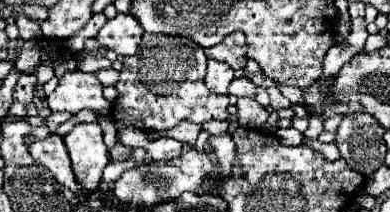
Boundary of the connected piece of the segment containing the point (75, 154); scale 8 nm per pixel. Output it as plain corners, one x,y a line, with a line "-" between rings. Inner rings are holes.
97,122
77,124
63,140
73,162
77,182
81,182
81,188
87,192
95,190
103,168
109,164
109,152
103,144
101,126

